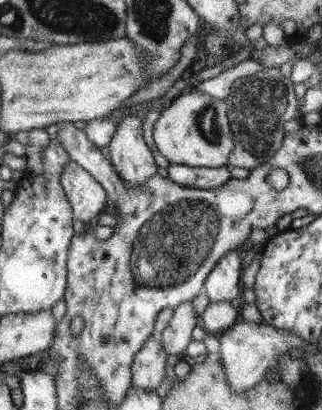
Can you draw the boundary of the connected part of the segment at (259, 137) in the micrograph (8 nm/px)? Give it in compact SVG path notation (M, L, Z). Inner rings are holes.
M276 67L262 69L256 74L234 81L224 99L235 145L229 155L228 165L251 170L264 165L282 147L282 140L287 132L284 130L284 123L299 115L295 85L290 77L284 77Z

